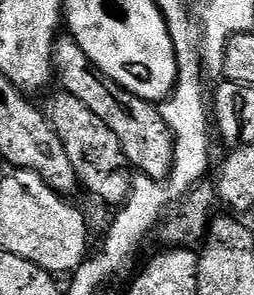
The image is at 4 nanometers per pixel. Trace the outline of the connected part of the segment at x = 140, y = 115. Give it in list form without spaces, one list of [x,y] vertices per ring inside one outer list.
[[[70,35],[60,36],[56,40],[54,64],[57,66],[58,80],[59,77],[63,80],[62,88],[81,99],[93,115],[99,116],[113,130],[132,166],[142,176],[152,177],[155,181],[167,178],[175,162],[175,136],[165,123],[160,106],[125,91],[125,87],[109,79],[109,75],[96,67],[93,59],[81,51],[75,38]]]

